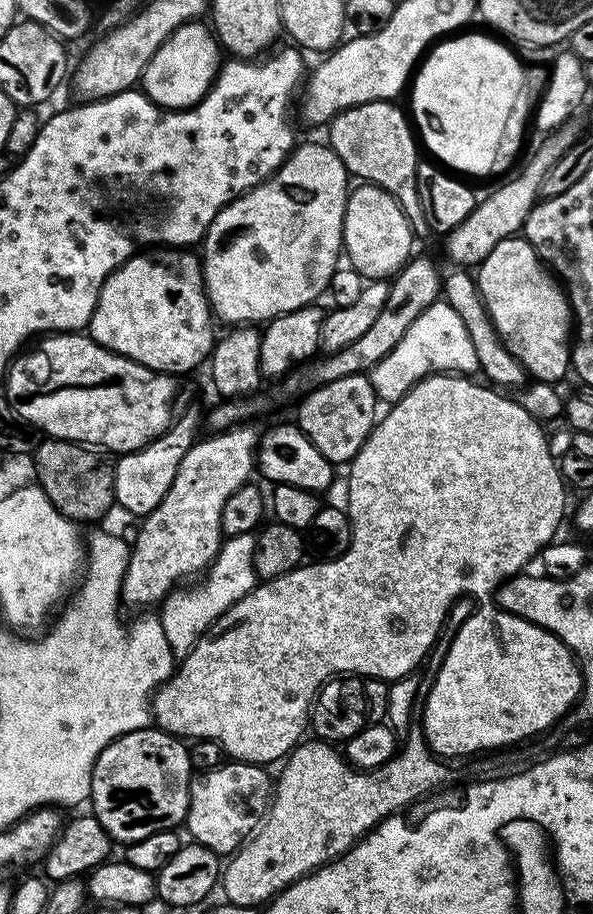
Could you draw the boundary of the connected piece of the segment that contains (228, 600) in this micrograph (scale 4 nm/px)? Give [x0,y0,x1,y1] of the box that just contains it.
[158,532,258,661]

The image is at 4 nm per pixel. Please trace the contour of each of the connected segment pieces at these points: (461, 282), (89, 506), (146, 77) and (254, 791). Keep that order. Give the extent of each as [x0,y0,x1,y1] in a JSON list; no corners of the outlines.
[[442,270,530,390],[34,438,116,522],[142,22,222,110],[186,762,274,854]]

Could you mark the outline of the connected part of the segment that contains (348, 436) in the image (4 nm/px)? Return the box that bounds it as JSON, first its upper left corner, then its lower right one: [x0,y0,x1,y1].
[296,374,378,466]

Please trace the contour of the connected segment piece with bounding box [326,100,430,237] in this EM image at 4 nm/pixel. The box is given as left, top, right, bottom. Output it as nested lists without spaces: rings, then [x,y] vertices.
[[[375,100],[347,108],[332,117],[326,128],[326,140],[343,162],[349,177],[356,179],[357,176],[357,181],[377,184],[399,202],[400,209],[408,216],[408,225],[420,237],[429,235],[430,229],[418,194],[418,140],[405,109],[403,112],[398,105],[391,100]]]

